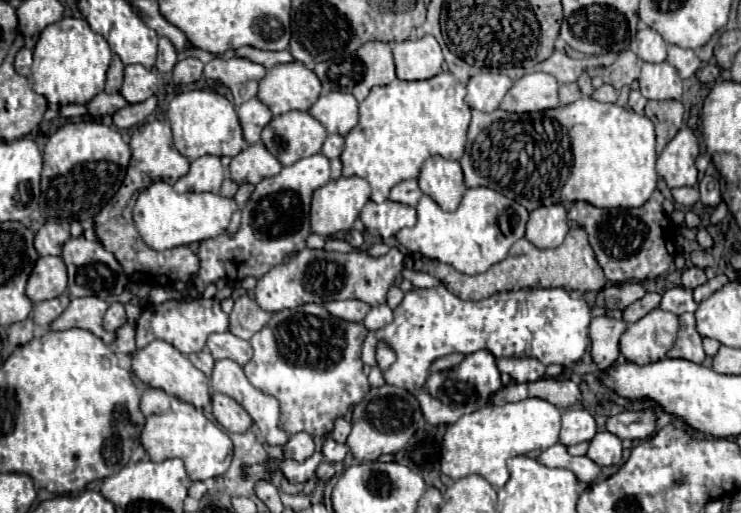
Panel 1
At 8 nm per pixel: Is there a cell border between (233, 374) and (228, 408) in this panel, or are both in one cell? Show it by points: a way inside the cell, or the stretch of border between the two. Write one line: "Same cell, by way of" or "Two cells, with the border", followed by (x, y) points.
Two cells, with the border (211, 392), (224, 393), (235, 399), (249, 413), (254, 424)

